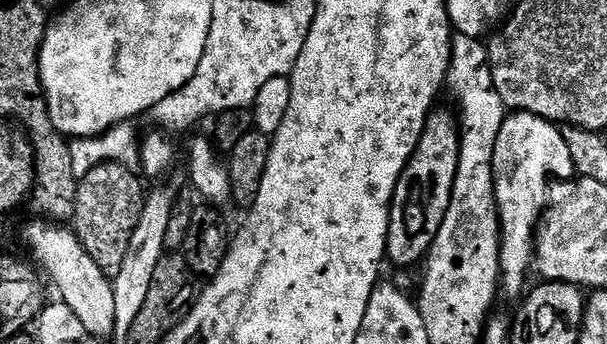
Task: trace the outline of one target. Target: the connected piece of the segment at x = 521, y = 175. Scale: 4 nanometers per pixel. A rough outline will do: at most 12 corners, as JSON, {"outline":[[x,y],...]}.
{"outline":[[513,111],[493,154],[502,288],[534,264],[548,176],[571,181],[561,129]]}

